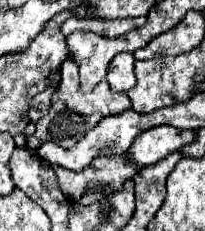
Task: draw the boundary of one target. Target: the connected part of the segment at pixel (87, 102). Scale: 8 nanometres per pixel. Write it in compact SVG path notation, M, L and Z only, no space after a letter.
M102 80L98 86L94 86L92 92L78 92L76 88L62 88L54 100L52 110L36 122L36 132L26 138L28 148L38 148L44 142L56 142L62 148L72 148L88 130L92 130L104 116L114 116L124 110L130 110L132 102L128 94L114 94L108 90L106 80Z

